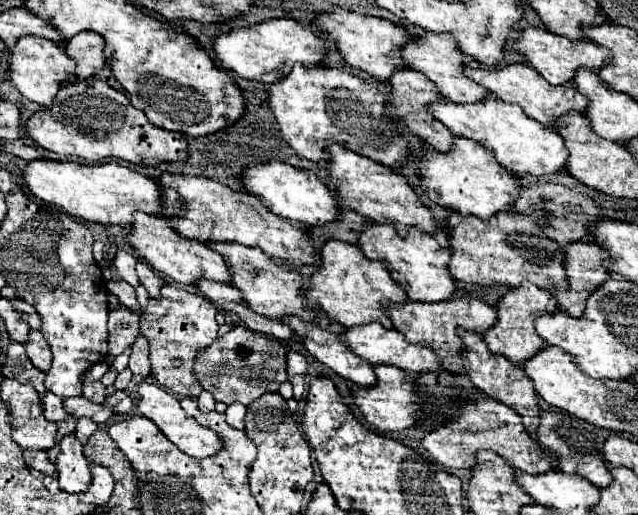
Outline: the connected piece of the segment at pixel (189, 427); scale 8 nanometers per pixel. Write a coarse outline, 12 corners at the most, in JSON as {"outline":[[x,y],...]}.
{"outline":[[154,383],[138,385],[138,413],[186,455],[204,459],[222,439]]}

